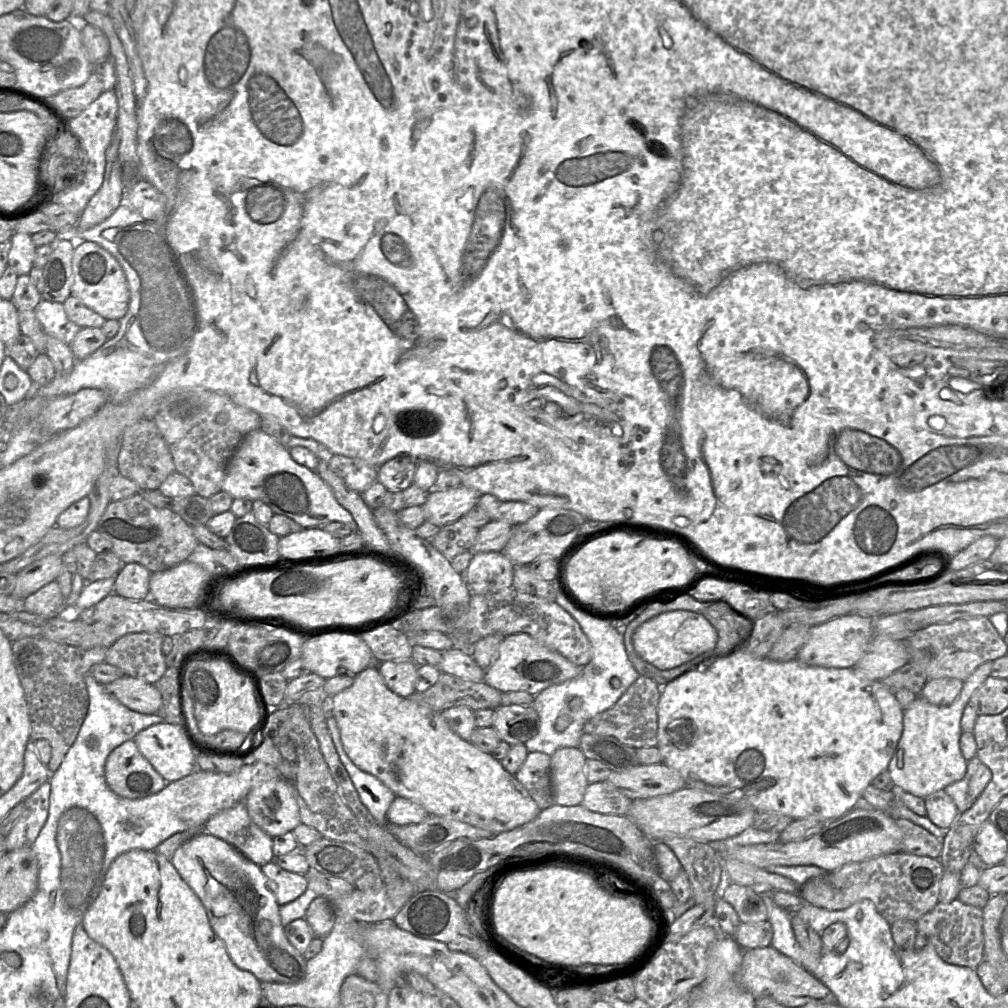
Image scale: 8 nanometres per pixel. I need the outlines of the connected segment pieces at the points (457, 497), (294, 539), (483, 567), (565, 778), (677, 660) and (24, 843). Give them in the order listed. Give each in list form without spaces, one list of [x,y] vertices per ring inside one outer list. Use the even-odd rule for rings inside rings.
[[[465,486],[445,491],[431,490],[422,505],[426,521],[439,528],[451,524],[473,509],[480,496],[479,492]]]
[[[308,528],[281,537],[278,550],[281,557],[302,558],[325,555],[340,548],[341,539],[321,528]]]
[[[503,552],[474,553],[464,577],[473,594],[494,594],[512,587],[514,564]]]
[[[560,748],[550,761],[551,788],[555,805],[578,806],[581,805],[589,782],[585,772],[586,757],[579,748]]]
[[[677,610],[660,614],[642,624],[633,634],[632,644],[643,660],[663,671],[685,664],[703,653],[713,653],[717,640],[716,629],[705,617]]]
[[[43,783],[24,802],[24,810],[6,836],[6,851],[32,847],[49,812],[51,784]]]

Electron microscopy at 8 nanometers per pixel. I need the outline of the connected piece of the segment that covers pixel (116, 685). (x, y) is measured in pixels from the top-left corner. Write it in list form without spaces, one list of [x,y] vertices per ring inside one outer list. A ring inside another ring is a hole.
[[[131,676],[104,685],[106,691],[127,708],[142,714],[157,714],[162,706],[162,696],[154,684]]]

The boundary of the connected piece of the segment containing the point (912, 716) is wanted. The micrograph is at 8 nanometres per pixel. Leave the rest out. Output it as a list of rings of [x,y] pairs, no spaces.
[[[987,661],[978,666],[963,682],[961,692],[952,704],[933,705],[917,695],[904,710],[903,732],[887,768],[895,788],[925,799],[965,776],[967,760],[959,747],[962,734],[960,721],[972,693],[990,676],[992,665],[993,661]]]

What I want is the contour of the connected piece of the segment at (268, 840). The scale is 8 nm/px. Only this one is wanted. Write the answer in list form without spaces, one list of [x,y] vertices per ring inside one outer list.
[[[244,801],[213,815],[203,831],[230,843],[260,867],[274,859],[273,838],[251,820]]]

